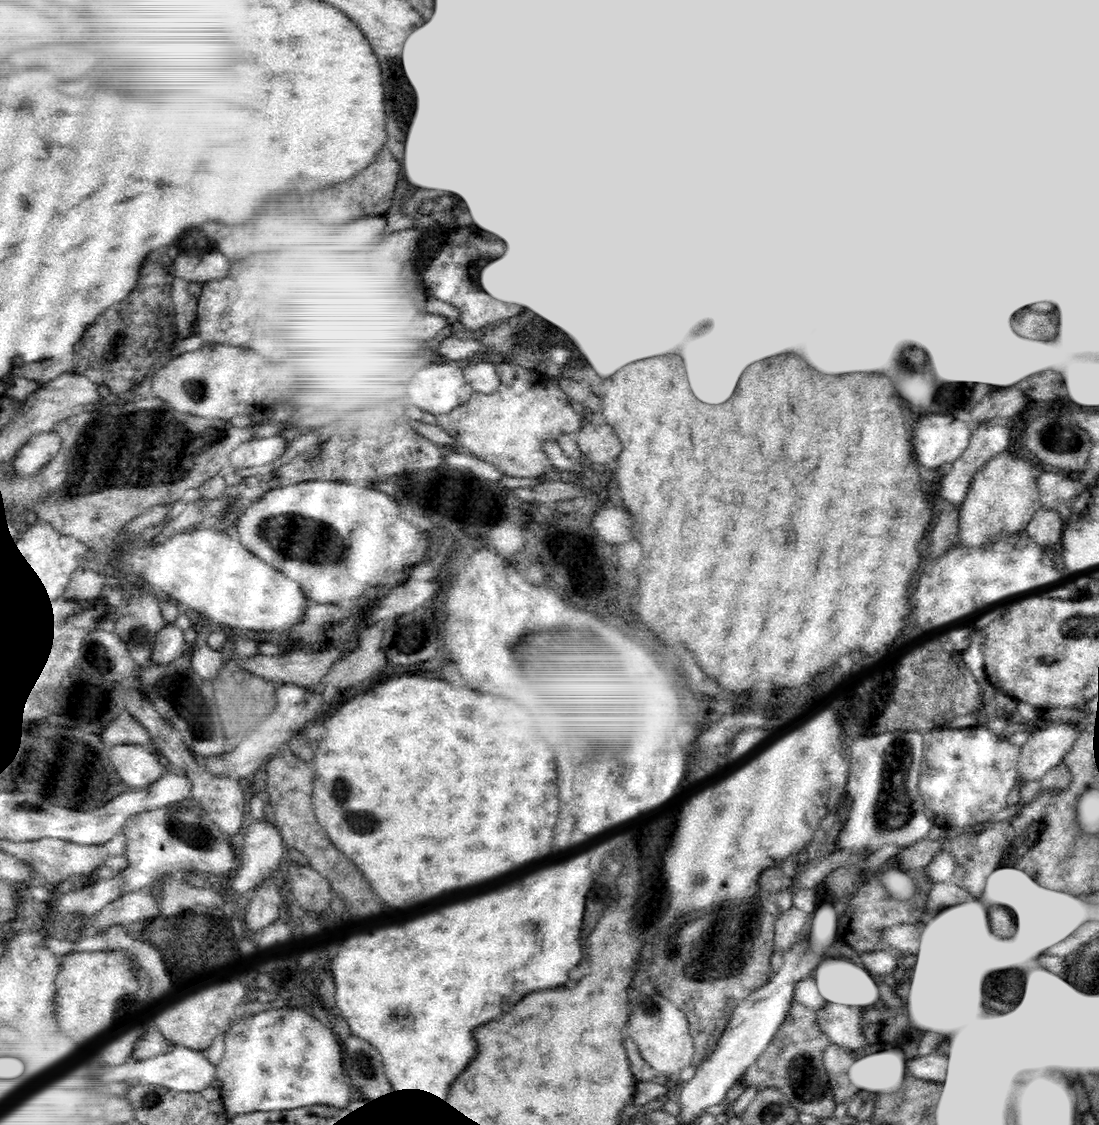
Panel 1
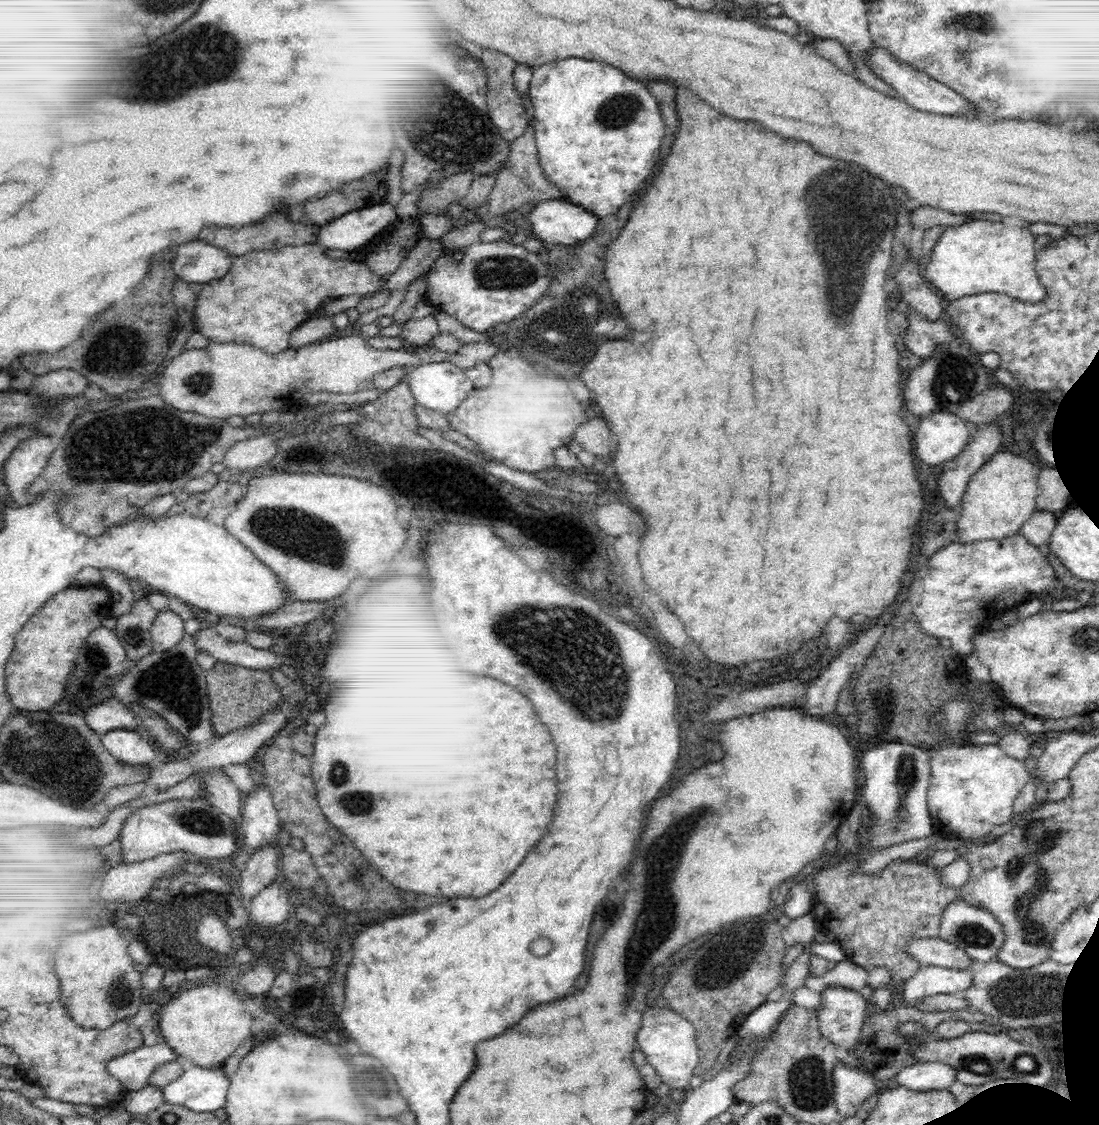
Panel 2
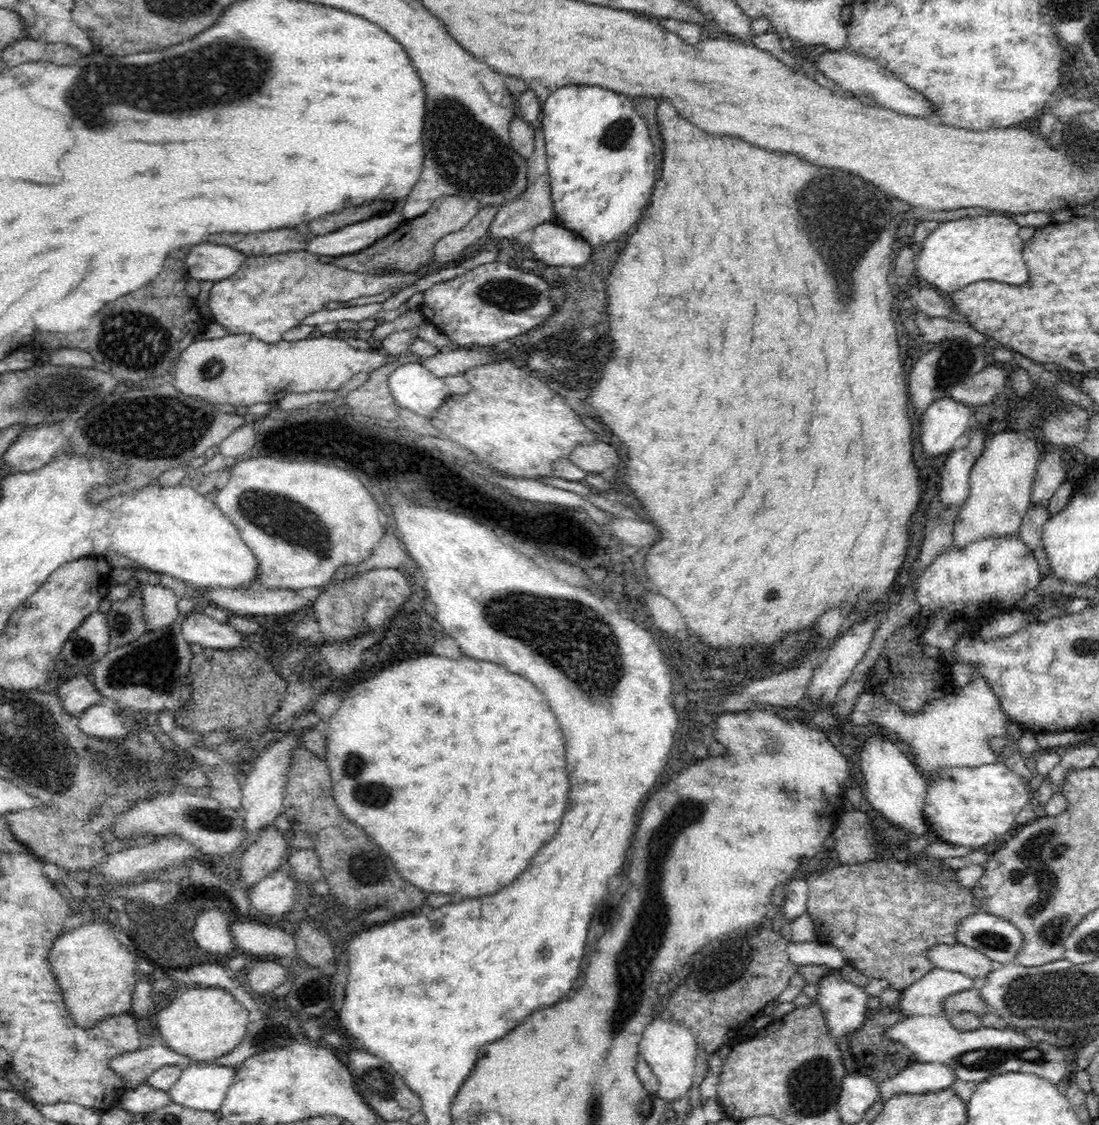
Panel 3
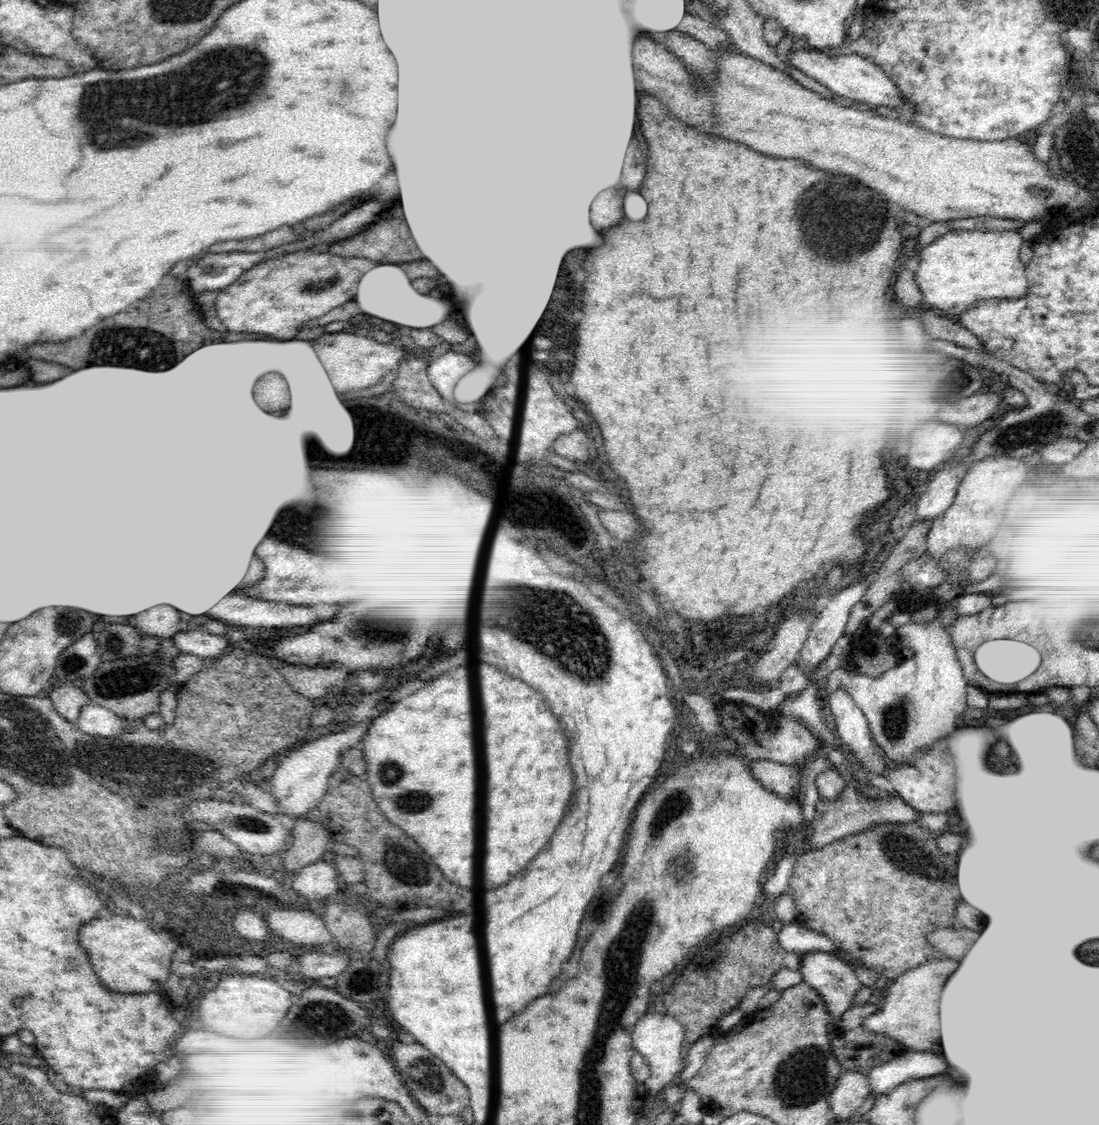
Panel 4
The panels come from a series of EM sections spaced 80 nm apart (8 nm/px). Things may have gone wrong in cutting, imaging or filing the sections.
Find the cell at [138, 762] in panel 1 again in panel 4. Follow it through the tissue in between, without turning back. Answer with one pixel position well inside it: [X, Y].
[96, 720]

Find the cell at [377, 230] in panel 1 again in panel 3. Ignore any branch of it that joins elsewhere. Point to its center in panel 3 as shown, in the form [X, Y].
[353, 239]

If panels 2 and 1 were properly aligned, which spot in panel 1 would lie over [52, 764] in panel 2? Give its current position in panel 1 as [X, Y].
[57, 774]

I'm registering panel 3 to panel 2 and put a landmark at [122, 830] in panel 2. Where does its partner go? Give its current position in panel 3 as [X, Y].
[102, 821]

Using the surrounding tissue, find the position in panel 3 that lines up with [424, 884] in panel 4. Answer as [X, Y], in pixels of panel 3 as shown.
[383, 883]

